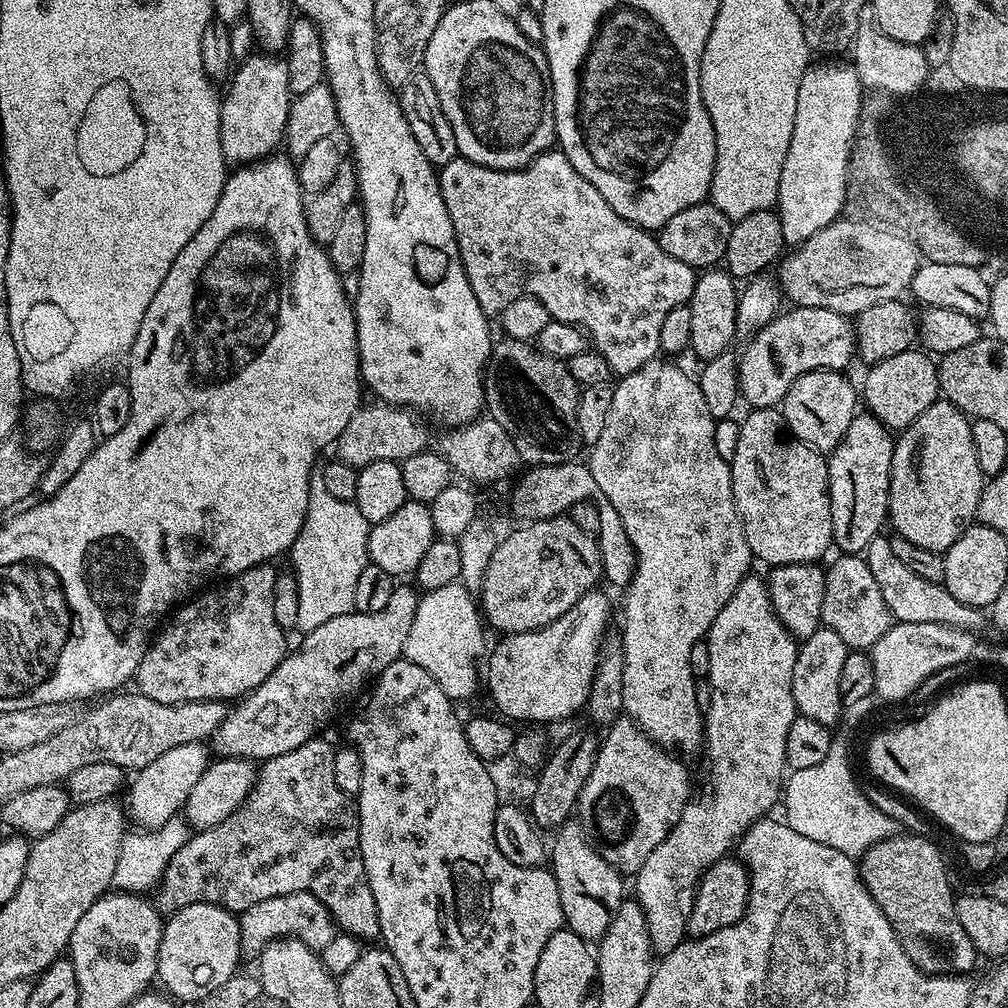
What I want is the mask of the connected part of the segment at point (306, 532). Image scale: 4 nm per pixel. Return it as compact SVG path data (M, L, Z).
M322 467L312 468L308 483L307 510L302 530L292 544L292 574L298 586L297 629L310 633L330 618L355 609L354 593L358 577L369 563L369 522L353 501L331 497L323 483Z

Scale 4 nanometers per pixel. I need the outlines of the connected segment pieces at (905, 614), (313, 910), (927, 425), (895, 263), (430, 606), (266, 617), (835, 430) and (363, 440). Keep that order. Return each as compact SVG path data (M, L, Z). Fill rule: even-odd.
M887 535L875 536L863 557L870 566L870 574L874 574L874 582L878 582L878 590L882 590L882 599L885 600L893 621L902 624L934 622L965 630L977 630L976 628L986 624L986 616L981 609L958 602L958 598L947 592L943 584L935 584L922 578L922 574L914 574L914 570L910 570L910 566L906 566L906 562L902 562L902 558L894 554L894 550L890 550L890 539Z
M291 892L262 902L254 902L245 912L239 913L240 950L245 957L259 957L261 950L272 940L295 938L317 950L325 948L336 937L338 929L330 910L312 892Z
M938 398L909 428L895 437L892 477L888 487L888 520L892 532L922 546L922 550L948 551L976 520L986 477L978 466L972 420L949 400Z
M841 218L789 251L779 268L778 283L795 307L825 308L855 318L870 306L901 299L911 289L915 253L911 245L886 236L875 223Z
M457 582L430 590L420 596L420 605L414 614L410 634L406 634L403 659L414 662L442 686L453 702L460 702L476 692L476 663L485 655L484 628L477 601Z
M271 563L259 564L242 574L227 577L226 582L219 586L209 587L181 603L159 629L161 632L155 633L138 666L134 684L140 695L163 704L195 700L232 702L247 696L252 689L266 682L266 678L270 678L273 670L283 662L290 648L284 641L286 629L278 626L278 618L274 618L274 582L278 572L272 567Z
M830 368L804 372L790 386L782 401L782 411L787 431L815 448L821 454L830 454L842 442L850 422L858 415L858 388L844 377L845 373Z
M383 402L371 403L357 408L350 422L346 422L346 430L342 430L334 445L334 452L339 460L359 470L370 462L399 462L429 447L428 428L413 409Z

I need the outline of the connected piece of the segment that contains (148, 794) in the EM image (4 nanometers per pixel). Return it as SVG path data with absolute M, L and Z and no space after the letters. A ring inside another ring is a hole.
M203 743L183 744L174 746L174 750L166 750L154 762L150 762L145 768L139 769L136 776L131 777L128 792L127 811L137 820L141 829L147 830L162 826L165 822L173 819L183 809L190 790L194 790L194 782L202 778L210 763L209 749ZM132 784L132 789L131 788ZM132 811L132 812L131 812Z

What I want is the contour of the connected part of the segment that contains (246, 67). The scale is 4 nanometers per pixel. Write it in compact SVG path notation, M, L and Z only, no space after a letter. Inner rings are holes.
M253 54L231 73L226 87L228 93L223 93L220 101L220 137L225 161L232 166L243 166L273 155L281 147L293 99L288 85L287 59L276 54Z

